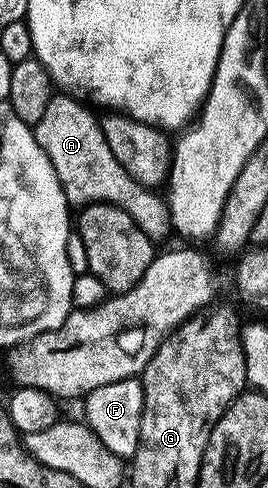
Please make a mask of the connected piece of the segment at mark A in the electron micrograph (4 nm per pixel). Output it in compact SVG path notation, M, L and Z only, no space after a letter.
M71 95L63 96L67 97L52 96L49 107L45 107L45 115L41 115L41 119L33 128L37 143L43 148L45 155L49 155L49 163L53 163L53 171L63 185L63 194L67 196L68 202L72 206L82 207L96 201L106 201L109 205L116 205L125 210L137 223L137 227L141 227L141 231L145 231L147 237L158 239L158 237L165 236L166 233L170 234L172 232L171 213L167 210L166 200L162 196L158 197L155 194L158 192L154 188L134 181L125 171L125 167L121 167L121 163L117 163L113 151L109 151L109 143L105 143L105 135L99 126L99 117L91 114L82 105L82 103L84 104L82 100Z

